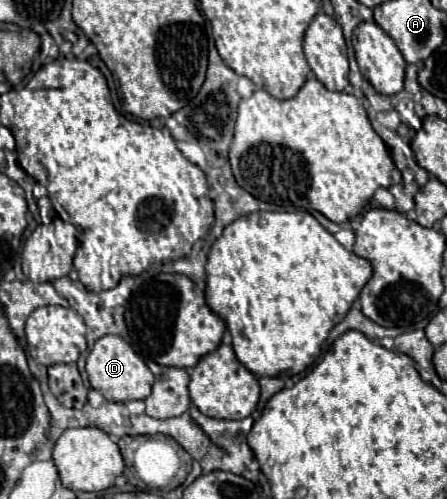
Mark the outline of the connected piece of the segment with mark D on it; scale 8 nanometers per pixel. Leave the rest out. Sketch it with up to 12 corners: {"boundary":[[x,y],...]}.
{"boundary":[[117,335],[87,357],[93,389],[107,401],[145,399],[153,375]]}

